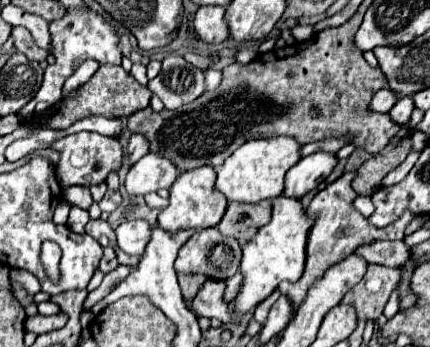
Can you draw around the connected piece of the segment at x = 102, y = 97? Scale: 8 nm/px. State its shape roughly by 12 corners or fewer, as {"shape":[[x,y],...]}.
{"shape":[[105,64],[41,116],[59,130],[89,114],[131,116],[151,90]]}

